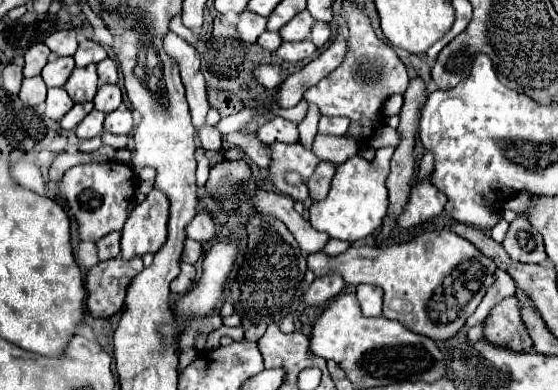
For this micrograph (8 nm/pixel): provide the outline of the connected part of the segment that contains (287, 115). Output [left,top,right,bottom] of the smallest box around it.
[271,99,308,123]

